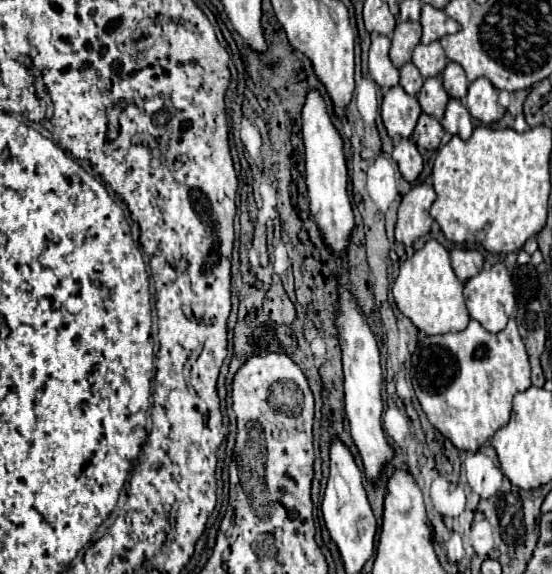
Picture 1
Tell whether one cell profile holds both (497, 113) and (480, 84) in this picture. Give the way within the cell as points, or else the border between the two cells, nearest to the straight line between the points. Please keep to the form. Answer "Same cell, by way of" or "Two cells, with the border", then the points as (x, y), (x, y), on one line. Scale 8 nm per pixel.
Same cell, by way of (487, 91)

